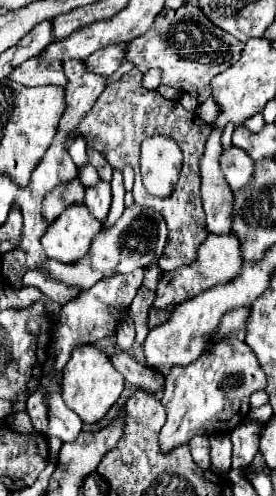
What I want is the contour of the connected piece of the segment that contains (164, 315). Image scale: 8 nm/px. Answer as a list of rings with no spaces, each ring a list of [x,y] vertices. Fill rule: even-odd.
[[[175,303],[175,305],[171,305],[171,307],[167,307],[167,309],[163,309],[163,311],[159,311],[159,309],[151,307],[151,309],[149,309],[149,313],[147,313],[147,329],[153,329],[153,327],[157,327],[157,325],[165,323],[165,321],[171,317],[171,313],[173,313],[173,309],[175,309],[175,307],[177,307],[177,303]]]

